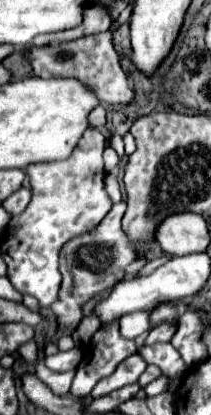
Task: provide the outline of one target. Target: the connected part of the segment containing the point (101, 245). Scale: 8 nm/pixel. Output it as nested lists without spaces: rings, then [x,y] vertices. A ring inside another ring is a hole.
[[[123,201],[115,203],[97,227],[93,227],[89,233],[77,235],[75,239],[71,239],[61,247],[59,271],[63,275],[63,283],[57,301],[51,305],[51,311],[55,313],[57,321],[63,327],[75,329],[83,319],[81,305],[89,301],[93,295],[121,281],[125,275],[125,267],[135,261],[135,249],[131,249],[131,243],[127,241],[127,235],[121,229],[123,213],[125,213],[125,203]]]

